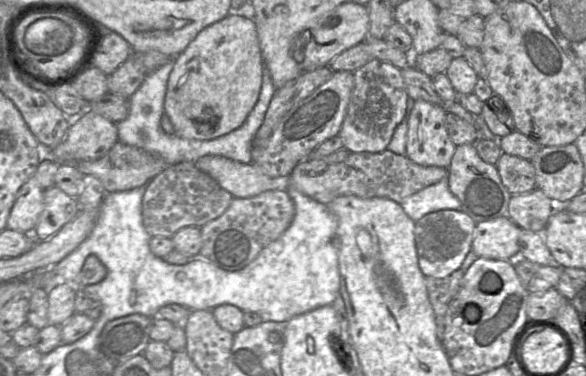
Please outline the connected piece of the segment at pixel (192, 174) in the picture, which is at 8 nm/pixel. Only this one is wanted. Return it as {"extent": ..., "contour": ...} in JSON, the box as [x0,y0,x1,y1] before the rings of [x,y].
{"extent":[142,162,233,238],"contour":[[[193,162],[169,165],[147,185],[142,199],[143,224],[152,236],[171,238],[187,226],[202,227],[219,217],[228,208],[233,196],[208,174],[197,169]]]}

